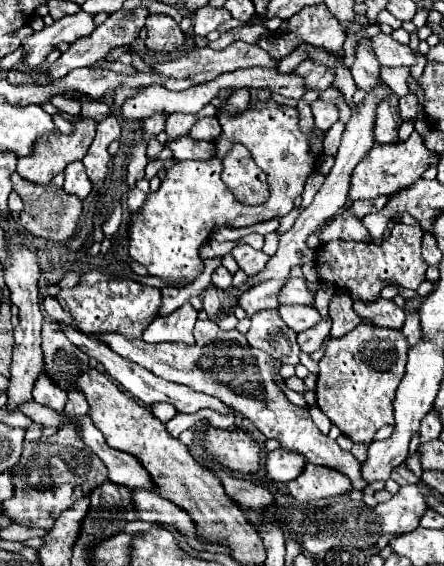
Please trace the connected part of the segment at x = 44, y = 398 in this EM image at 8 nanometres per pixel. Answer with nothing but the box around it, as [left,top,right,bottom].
[33,370,67,412]

